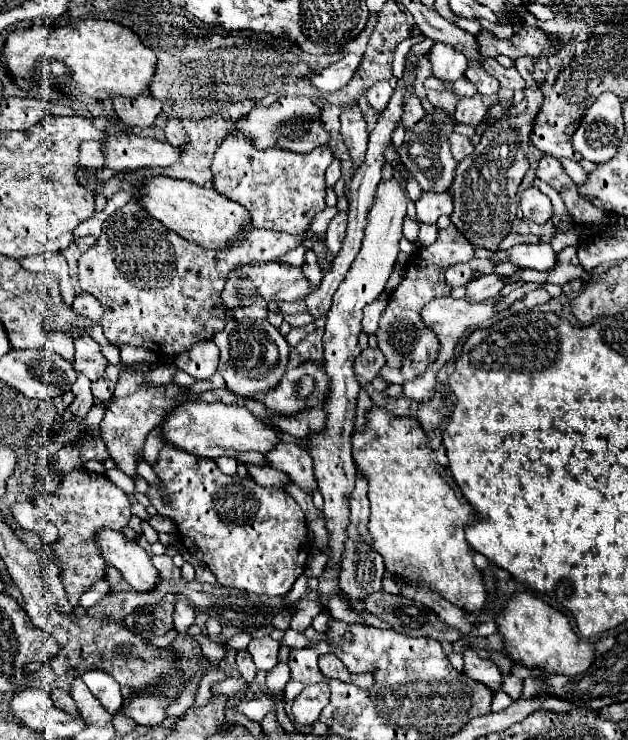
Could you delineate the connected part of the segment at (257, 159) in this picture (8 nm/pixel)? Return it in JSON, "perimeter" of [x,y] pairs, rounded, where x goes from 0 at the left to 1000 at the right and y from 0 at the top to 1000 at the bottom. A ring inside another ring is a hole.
{"perimeter":[[[365,182],[336,218],[339,255],[368,272],[384,274],[396,291],[396,307],[422,307],[460,318],[486,318],[498,293],[518,277],[518,228],[530,218],[524,199],[502,199],[489,209],[422,201],[409,204],[393,185]]]}

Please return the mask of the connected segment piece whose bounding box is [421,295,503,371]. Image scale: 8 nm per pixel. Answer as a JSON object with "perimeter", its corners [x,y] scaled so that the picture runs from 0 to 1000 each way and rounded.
{"perimeter":[[[801,399],[785,401],[785,407],[747,407],[747,404],[725,404],[725,401],[699,401],[699,404],[689,404],[683,412],[677,412],[670,428],[693,447],[693,453],[699,455],[699,464],[702,464],[702,477],[689,491],[689,496],[696,501],[721,482],[721,472],[725,472],[731,455],[744,445],[756,445],[756,442],[766,442],[775,434],[782,434],[788,428],[791,415],[795,415],[798,407],[801,407]]]}

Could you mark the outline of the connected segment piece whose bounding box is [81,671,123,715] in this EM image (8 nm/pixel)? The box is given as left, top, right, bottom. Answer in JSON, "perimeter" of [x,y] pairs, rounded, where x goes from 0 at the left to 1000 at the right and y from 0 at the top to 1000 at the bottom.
{"perimeter":[[[139,907],[129,918],[139,926],[139,931],[161,947],[161,953],[177,966],[183,966],[193,958],[193,950],[196,950],[193,928],[177,912],[170,912],[164,907]]]}

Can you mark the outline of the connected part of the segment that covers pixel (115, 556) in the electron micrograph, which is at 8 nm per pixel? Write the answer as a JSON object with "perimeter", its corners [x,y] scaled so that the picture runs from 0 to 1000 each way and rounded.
{"perimeter":[[[164,715],[154,720],[154,734],[170,764],[186,766],[218,801],[240,801],[256,785],[240,753],[218,734],[199,731],[193,718]]]}

